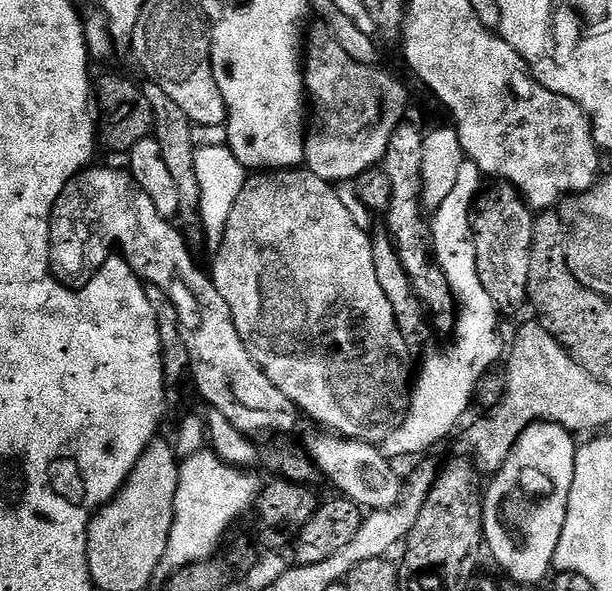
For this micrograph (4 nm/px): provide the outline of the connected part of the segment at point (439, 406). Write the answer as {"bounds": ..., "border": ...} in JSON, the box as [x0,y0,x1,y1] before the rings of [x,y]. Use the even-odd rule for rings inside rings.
{"bounds":[383,161,499,456],"border":[[[468,161],[459,165],[455,189],[451,189],[447,201],[443,201],[443,205],[432,212],[433,254],[453,291],[457,340],[446,351],[433,351],[420,360],[421,372],[418,375],[416,372],[415,382],[411,387],[409,412],[400,427],[396,427],[391,437],[385,439],[383,451],[386,456],[421,455],[424,451],[431,450],[436,443],[443,442],[460,425],[461,418],[469,411],[469,402],[472,401],[473,390],[477,387],[477,374],[485,367],[489,346],[497,339],[499,309],[491,301],[487,289],[483,289],[483,281],[479,281],[471,222],[474,202],[482,190],[481,182],[483,176],[476,165]]]}

